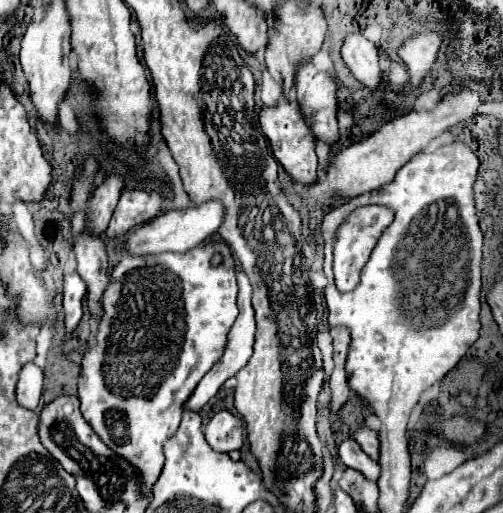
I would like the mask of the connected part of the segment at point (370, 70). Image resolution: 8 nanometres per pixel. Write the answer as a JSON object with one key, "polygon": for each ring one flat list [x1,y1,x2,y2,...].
{"polygon":[[362,34,346,36,342,46,342,58,356,76,356,80,360,80,366,88,376,90,380,86,384,72,378,64,378,48]]}

